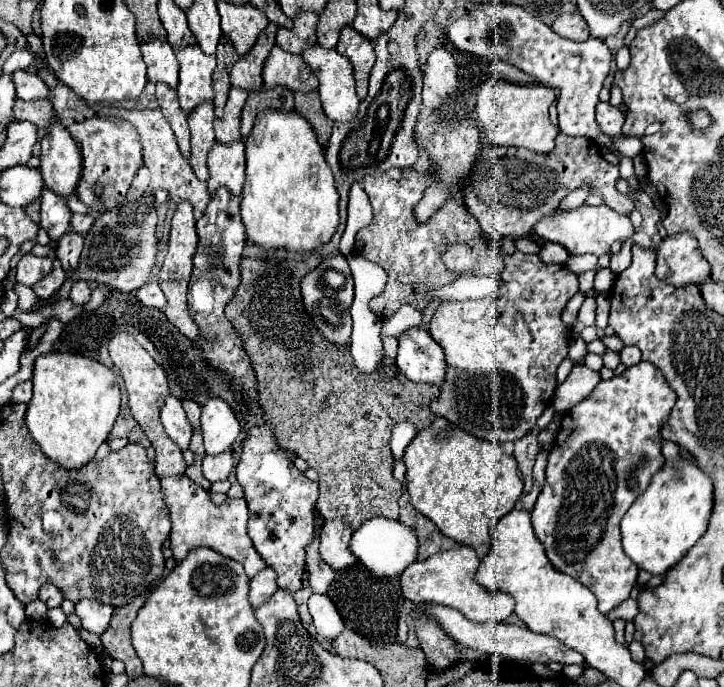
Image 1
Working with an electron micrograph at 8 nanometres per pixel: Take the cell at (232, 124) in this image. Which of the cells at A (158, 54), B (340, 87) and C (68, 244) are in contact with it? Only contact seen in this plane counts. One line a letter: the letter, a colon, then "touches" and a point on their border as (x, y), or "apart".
A: apart
B: apart
C: apart

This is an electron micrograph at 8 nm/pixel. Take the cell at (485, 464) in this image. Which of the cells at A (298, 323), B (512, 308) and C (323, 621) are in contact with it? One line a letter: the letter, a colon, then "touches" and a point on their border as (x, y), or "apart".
A: touches (428, 425)
B: touches (466, 431)
C: apart

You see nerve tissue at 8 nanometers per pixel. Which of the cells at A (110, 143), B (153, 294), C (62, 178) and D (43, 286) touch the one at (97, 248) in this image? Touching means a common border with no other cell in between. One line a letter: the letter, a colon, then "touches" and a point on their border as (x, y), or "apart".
A: touches (120, 201)
B: touches (143, 285)
C: apart
D: touches (61, 285)

